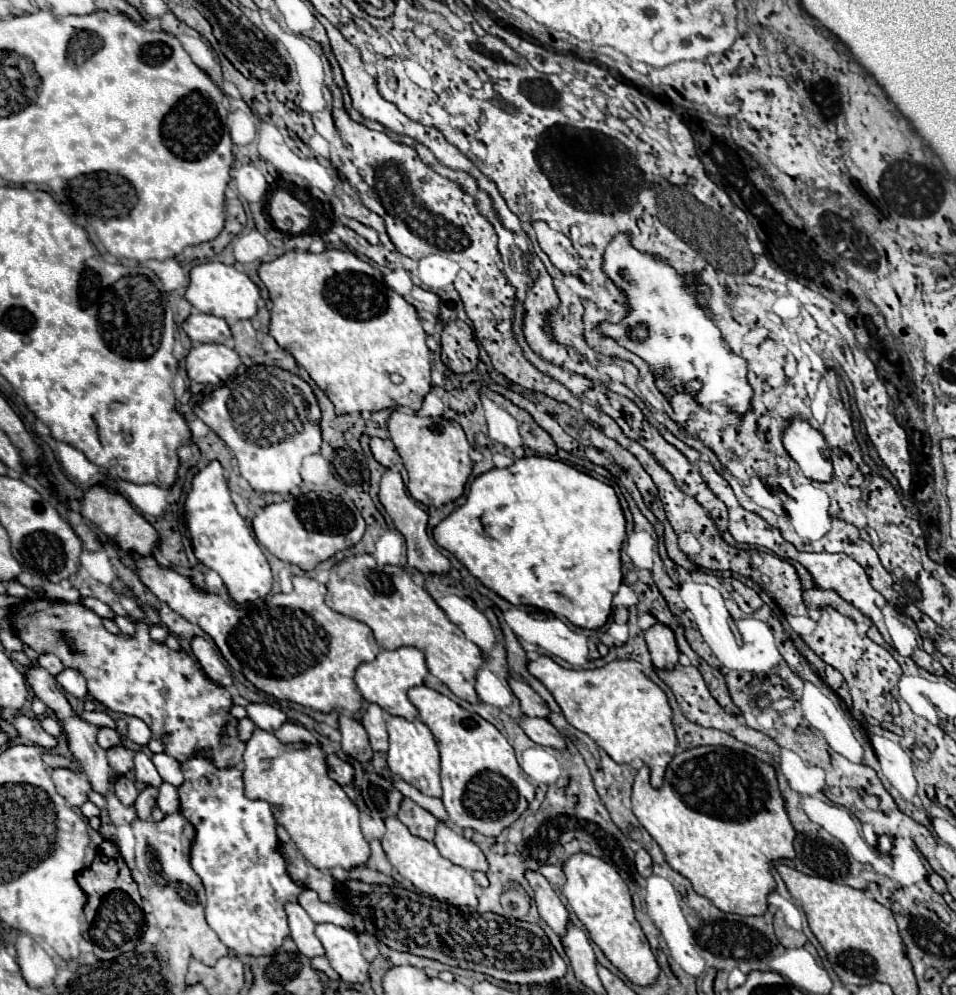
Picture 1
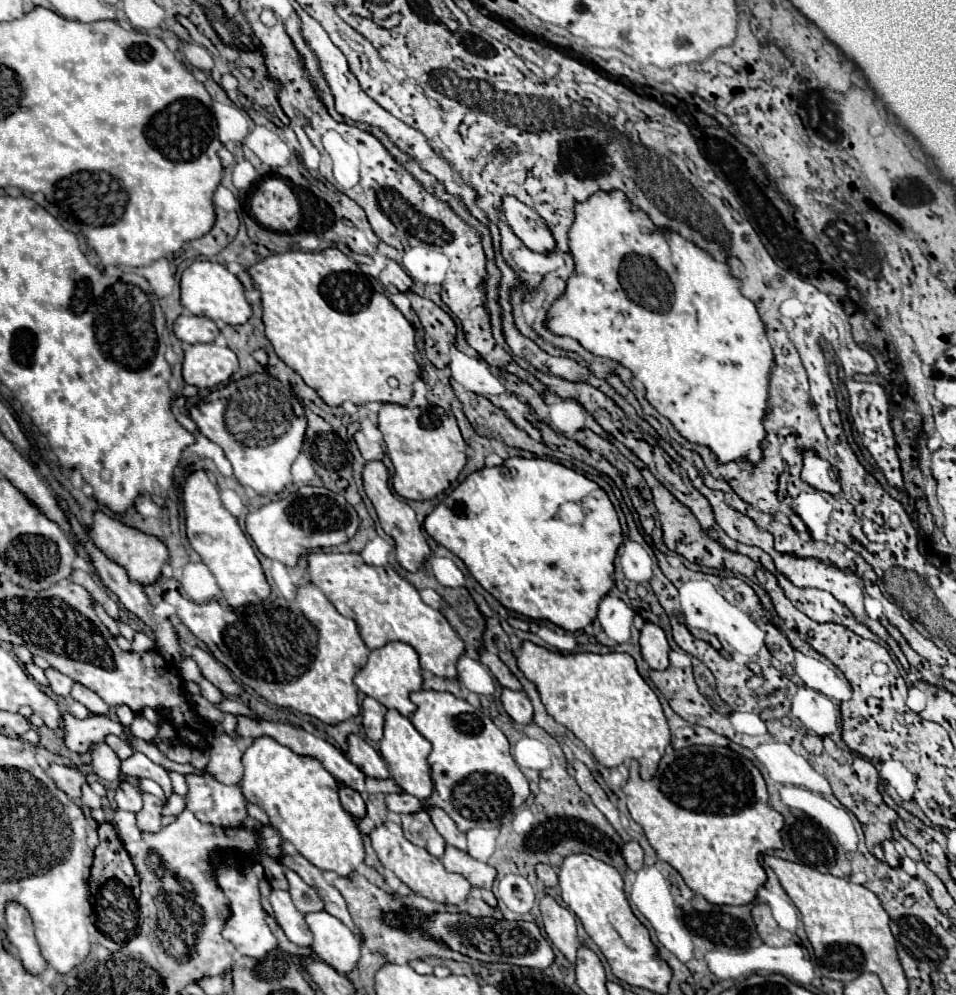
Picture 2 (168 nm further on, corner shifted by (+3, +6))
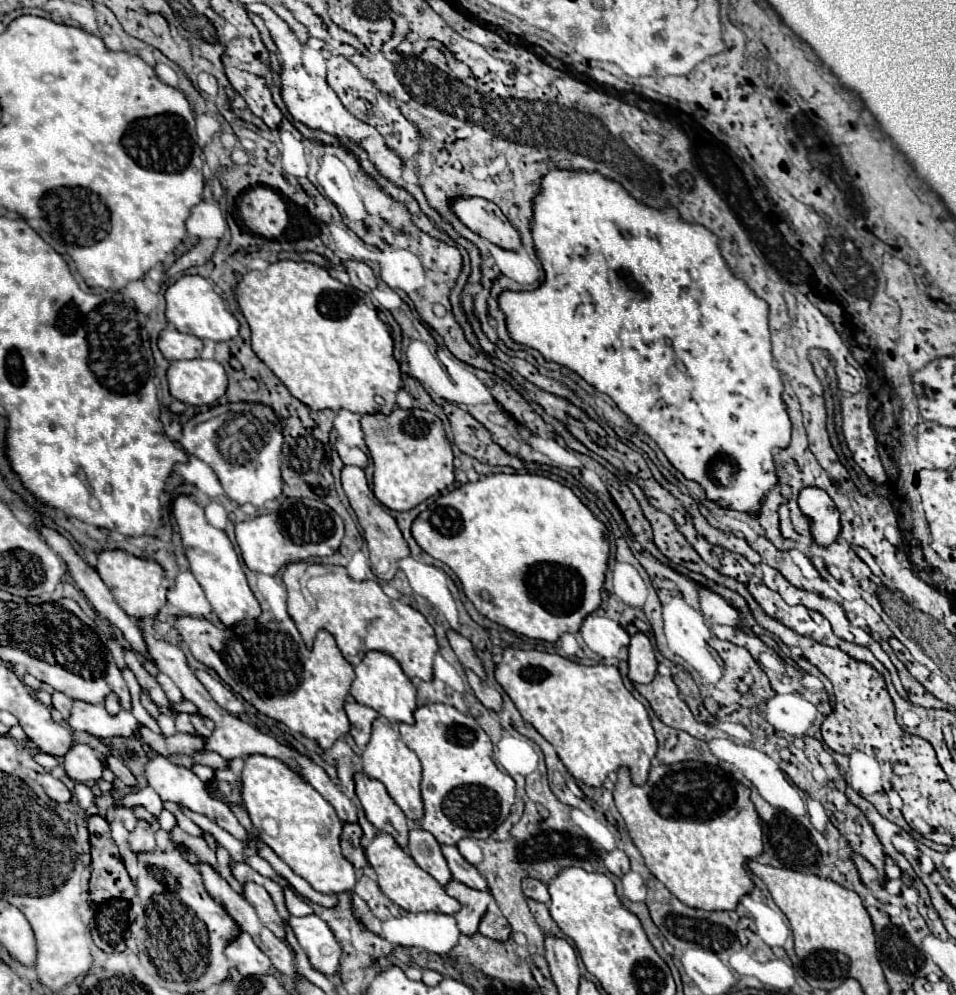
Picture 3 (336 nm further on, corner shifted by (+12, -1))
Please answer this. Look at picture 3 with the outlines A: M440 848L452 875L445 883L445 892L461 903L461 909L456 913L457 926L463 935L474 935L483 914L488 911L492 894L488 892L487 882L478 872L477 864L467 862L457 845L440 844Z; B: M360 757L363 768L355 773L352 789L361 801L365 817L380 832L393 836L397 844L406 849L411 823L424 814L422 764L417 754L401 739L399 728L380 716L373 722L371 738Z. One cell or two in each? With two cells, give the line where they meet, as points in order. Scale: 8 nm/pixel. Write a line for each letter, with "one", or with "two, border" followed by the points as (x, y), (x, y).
A: two, border (452, 877), (476, 889), (487, 890)
B: two, border (362, 771), (371, 777), (375, 777), (384, 785), (388, 795), (411, 822)

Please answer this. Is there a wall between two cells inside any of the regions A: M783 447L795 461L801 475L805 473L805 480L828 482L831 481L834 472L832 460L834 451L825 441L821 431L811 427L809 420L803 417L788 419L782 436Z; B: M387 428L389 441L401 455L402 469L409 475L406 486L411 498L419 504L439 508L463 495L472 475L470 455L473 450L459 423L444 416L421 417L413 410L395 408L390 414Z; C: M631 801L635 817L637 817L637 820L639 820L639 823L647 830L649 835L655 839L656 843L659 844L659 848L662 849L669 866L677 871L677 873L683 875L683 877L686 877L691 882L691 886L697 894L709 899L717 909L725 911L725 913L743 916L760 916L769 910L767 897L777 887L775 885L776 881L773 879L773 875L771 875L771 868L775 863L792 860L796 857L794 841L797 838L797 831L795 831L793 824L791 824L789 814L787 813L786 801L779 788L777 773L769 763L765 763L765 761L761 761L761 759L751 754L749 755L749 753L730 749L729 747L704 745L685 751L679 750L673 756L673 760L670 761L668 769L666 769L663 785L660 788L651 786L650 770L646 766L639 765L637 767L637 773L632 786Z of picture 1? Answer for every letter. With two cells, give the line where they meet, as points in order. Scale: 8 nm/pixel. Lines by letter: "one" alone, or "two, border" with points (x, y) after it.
A: one
B: one
C: one

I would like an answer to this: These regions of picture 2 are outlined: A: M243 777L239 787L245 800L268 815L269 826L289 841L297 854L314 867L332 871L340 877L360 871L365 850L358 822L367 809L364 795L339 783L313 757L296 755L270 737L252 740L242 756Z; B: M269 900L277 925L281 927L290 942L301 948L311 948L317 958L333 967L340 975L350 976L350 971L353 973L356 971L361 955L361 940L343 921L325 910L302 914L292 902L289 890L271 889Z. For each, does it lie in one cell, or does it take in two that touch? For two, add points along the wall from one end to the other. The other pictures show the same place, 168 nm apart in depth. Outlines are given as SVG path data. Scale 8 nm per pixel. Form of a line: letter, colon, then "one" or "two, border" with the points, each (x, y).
A: two, border (339, 783), (338, 798), (341, 806), (357, 822)
B: two, border (305, 914), (304, 920), (312, 936), (311, 947)

